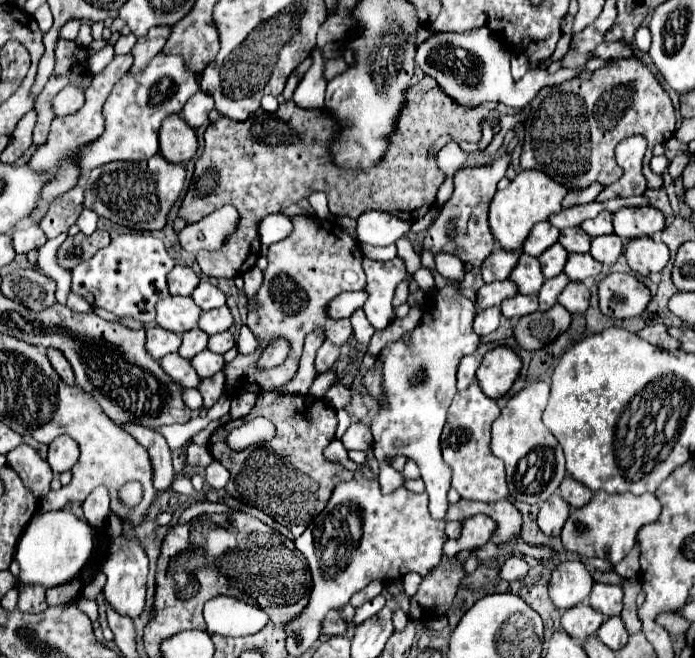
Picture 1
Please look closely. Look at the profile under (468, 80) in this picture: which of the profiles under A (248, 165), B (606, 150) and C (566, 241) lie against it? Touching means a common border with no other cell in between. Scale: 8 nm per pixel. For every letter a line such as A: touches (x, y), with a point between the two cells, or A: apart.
A: touches (455, 101)
B: touches (551, 85)
C: apart

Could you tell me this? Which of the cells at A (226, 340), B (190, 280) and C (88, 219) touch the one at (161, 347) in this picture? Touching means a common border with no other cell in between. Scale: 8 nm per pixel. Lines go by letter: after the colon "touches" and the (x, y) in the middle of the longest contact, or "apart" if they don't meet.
A: apart
B: apart
C: apart

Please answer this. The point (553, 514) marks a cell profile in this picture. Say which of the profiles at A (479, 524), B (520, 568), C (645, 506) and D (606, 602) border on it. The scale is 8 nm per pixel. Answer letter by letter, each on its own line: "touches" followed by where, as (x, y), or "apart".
A: apart
B: apart
C: touches (564, 522)
D: apart

